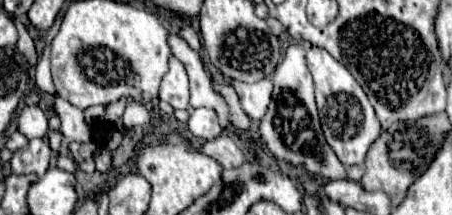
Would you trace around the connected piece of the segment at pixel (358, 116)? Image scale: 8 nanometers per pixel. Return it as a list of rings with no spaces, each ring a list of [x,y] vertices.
[[[309,47],[307,65],[309,65],[309,71],[315,81],[315,99],[317,99],[317,109],[319,109],[319,117],[321,117],[321,129],[323,129],[327,143],[331,145],[337,159],[345,167],[363,165],[367,149],[381,133],[381,123],[377,121],[377,115],[365,95],[365,91],[355,81],[355,77],[339,61],[335,61],[325,49]]]

